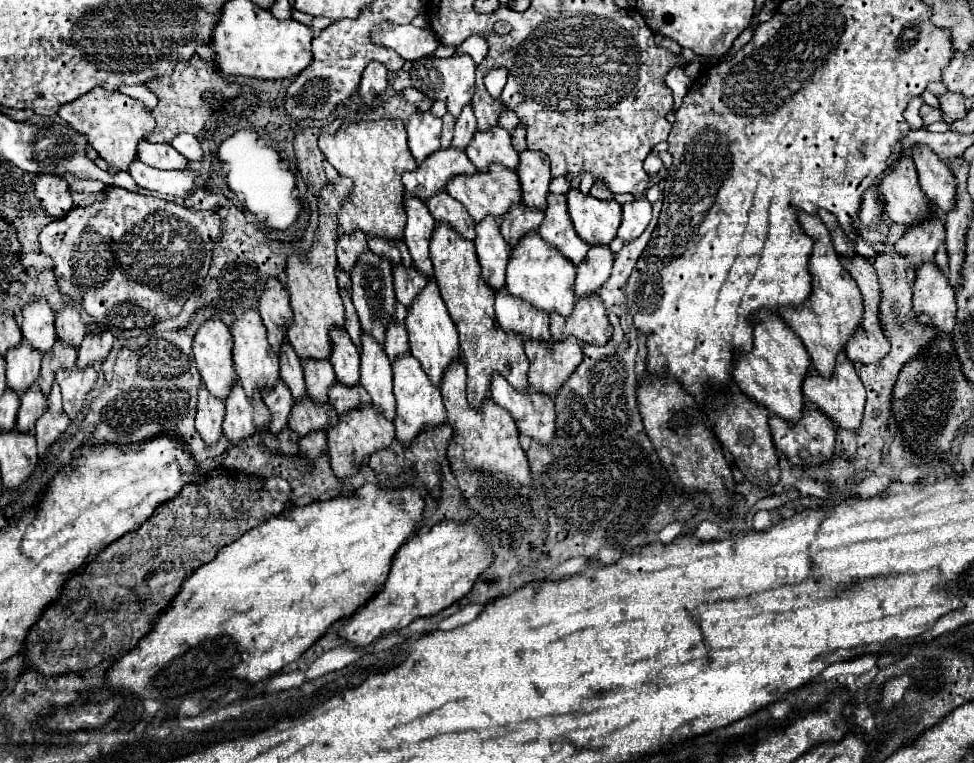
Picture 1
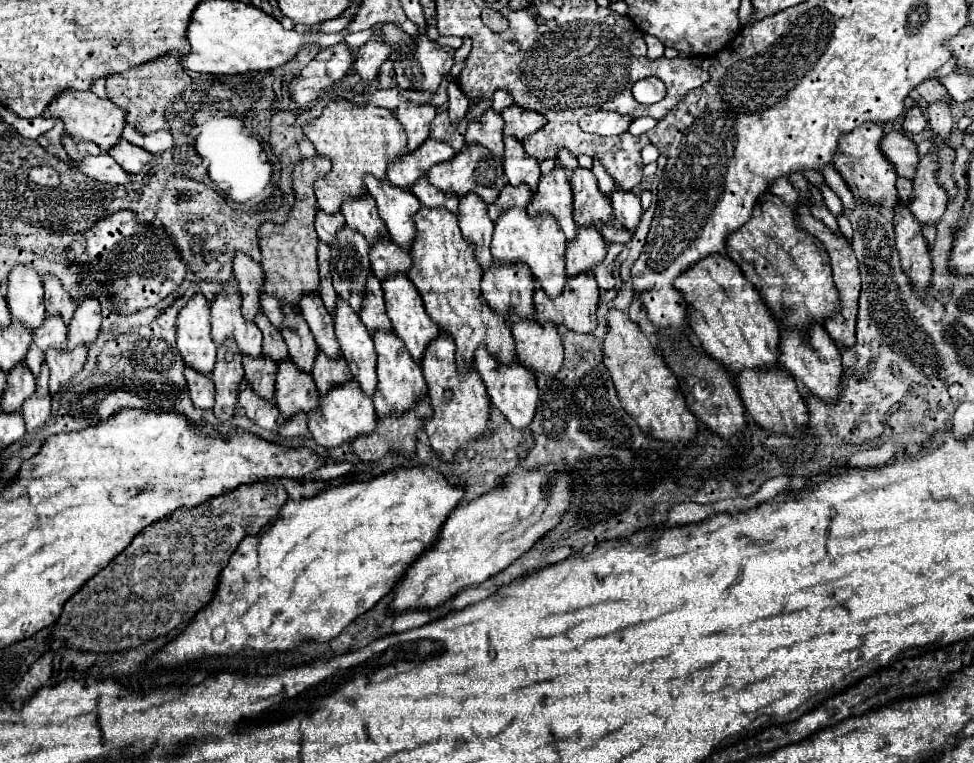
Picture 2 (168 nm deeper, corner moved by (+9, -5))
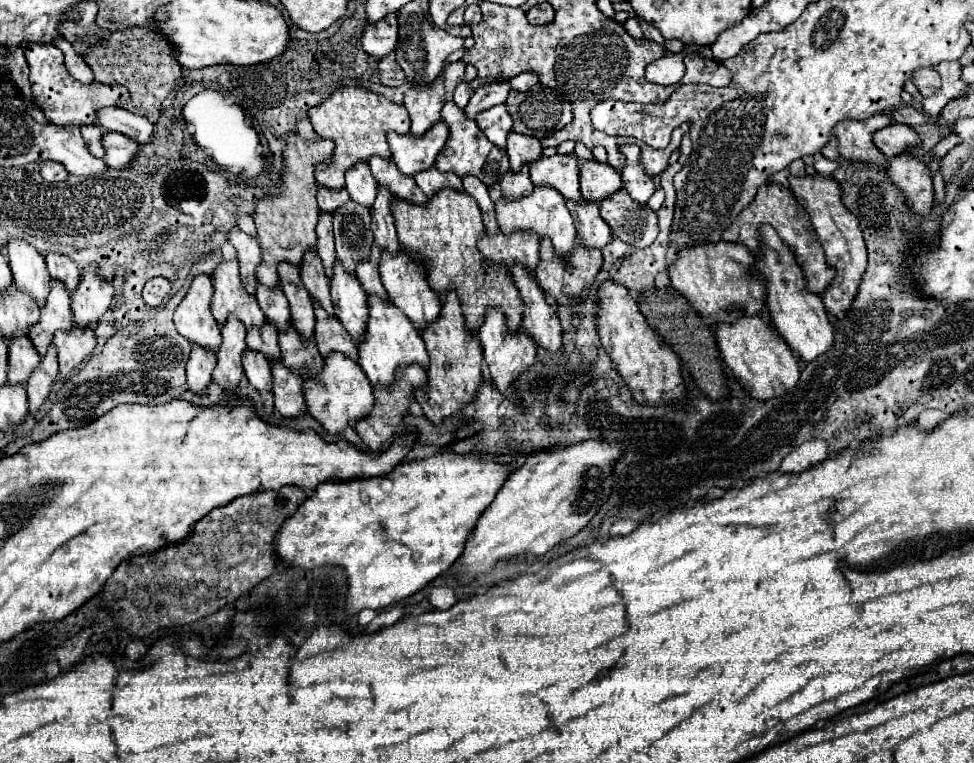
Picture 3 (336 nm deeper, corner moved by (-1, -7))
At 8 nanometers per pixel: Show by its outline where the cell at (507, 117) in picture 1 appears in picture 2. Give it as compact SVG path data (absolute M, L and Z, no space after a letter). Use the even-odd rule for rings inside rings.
M497 91L495 95L493 95L493 111L495 113L501 113L505 107L509 107L509 105L513 105L513 101L511 101L511 95L507 93L507 91Z

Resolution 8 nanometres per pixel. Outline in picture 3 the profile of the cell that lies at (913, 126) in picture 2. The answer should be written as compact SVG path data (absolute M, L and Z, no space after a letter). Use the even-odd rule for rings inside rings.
M907 105L907 107L899 107L899 109L895 109L891 115L893 115L893 121L897 121L897 123L905 123L905 125L911 125L911 127L917 127L917 125L927 123L927 117L925 117L921 111L909 107L909 105Z

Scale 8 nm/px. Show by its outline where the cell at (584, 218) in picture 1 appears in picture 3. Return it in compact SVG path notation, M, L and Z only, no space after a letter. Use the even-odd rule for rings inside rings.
M587 161L579 169L581 195L585 201L601 201L623 187L621 175L609 163Z

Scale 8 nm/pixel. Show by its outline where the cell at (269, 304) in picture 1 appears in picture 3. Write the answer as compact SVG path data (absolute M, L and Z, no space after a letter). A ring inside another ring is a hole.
M233 227L227 233L227 241L237 249L237 259L239 259L239 271L241 271L241 281L247 289L247 293L255 295L255 285L257 285L257 277L255 277L255 269L259 265L261 259L261 249L255 237L243 233L239 227Z

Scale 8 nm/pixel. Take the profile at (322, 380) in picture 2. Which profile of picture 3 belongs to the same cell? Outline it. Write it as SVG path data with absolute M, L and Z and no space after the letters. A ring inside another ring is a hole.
M319 303L315 305L317 325L315 325L315 341L319 347L319 353L327 357L331 351L339 351L351 359L357 361L357 345L353 343L351 335L347 335L347 329L335 319L333 313L327 313Z

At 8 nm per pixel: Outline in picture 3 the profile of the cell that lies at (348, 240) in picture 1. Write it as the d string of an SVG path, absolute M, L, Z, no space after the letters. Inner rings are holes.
M319 187L317 189L317 201L319 201L319 209L321 211L329 211L333 213L335 207L343 205L349 201L349 195L345 189L327 189L327 187Z

